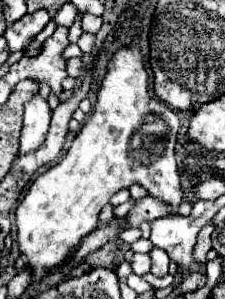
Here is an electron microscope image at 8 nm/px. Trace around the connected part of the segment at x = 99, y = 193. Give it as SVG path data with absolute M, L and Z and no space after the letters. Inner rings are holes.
M136 47L114 53L98 101L88 117L66 157L36 177L16 209L18 249L34 279L46 277L64 263L80 239L98 227L100 209L114 193L128 189L130 183L138 181L148 195L170 207L170 215L178 215L184 199L174 159L180 119L166 103L148 95L148 75Z

